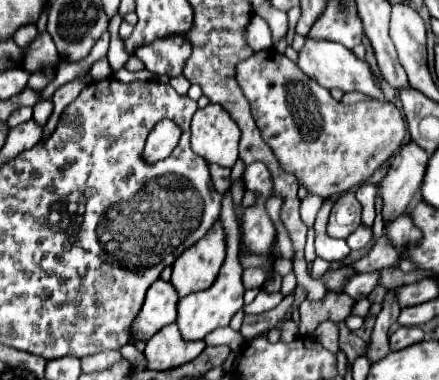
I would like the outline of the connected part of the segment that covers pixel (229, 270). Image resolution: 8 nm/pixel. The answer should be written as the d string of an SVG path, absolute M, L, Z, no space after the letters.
M230 189L222 196L222 208L220 212L220 220L226 228L226 244L228 244L228 252L226 252L226 260L224 260L224 266L216 278L216 282L208 288L208 290L202 290L202 292L192 292L184 298L180 298L178 302L178 328L180 328L180 334L184 340L202 340L208 332L220 328L220 326L228 326L232 316L244 306L244 284L242 284L242 264L238 260L238 240L240 240L240 230L238 230L238 222L236 222L236 216L234 216L234 210L232 210L232 198Z

